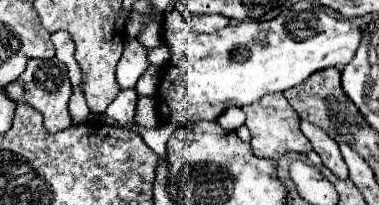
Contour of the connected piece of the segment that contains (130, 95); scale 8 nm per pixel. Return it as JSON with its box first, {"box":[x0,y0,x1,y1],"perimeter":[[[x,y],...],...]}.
{"box":[106,90,138,126],"perimeter":[[[122,90],[118,94],[118,98],[106,108],[106,116],[112,116],[118,124],[126,126],[134,126],[136,120],[134,120],[134,114],[136,114],[136,102],[138,102],[138,94],[136,90]]]}

